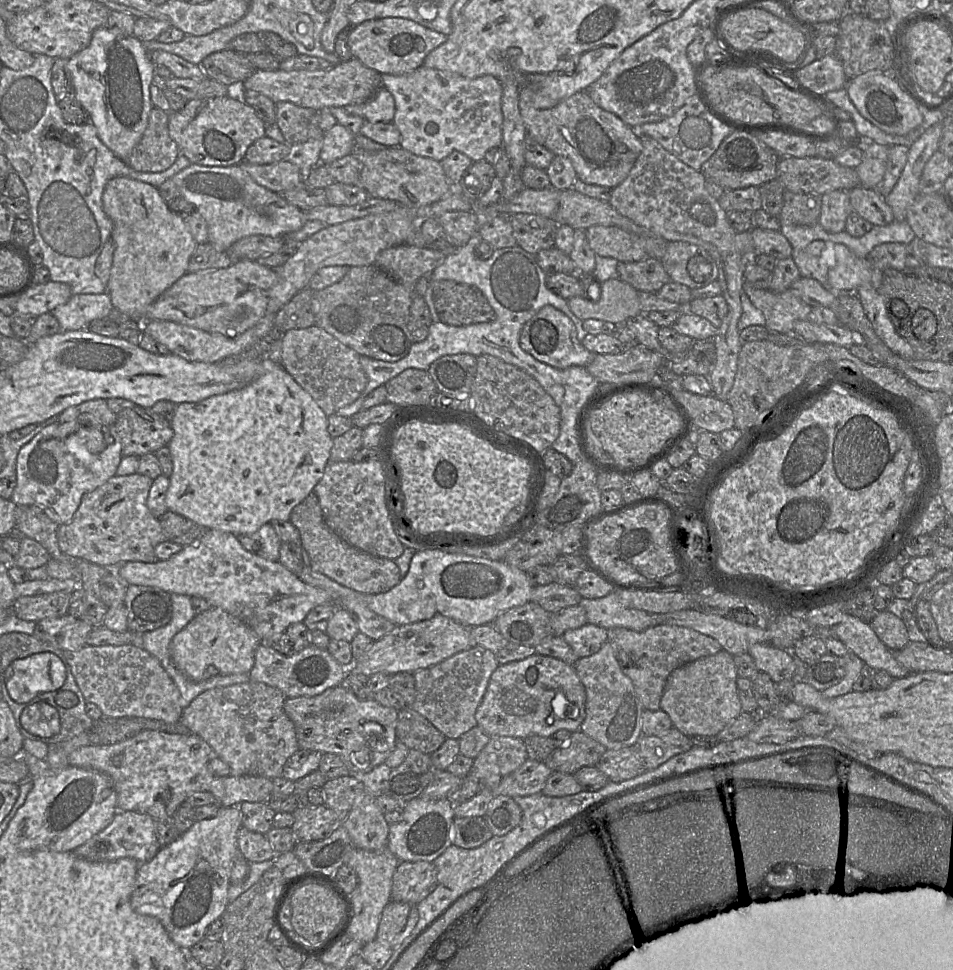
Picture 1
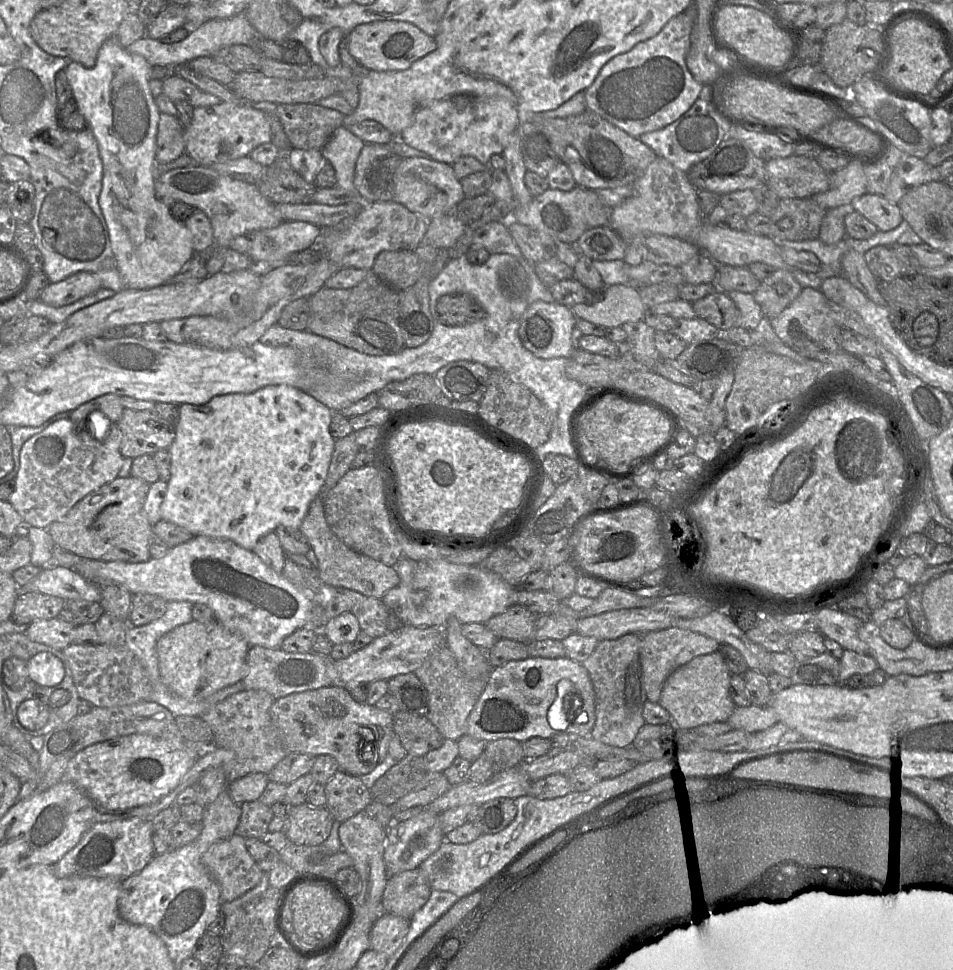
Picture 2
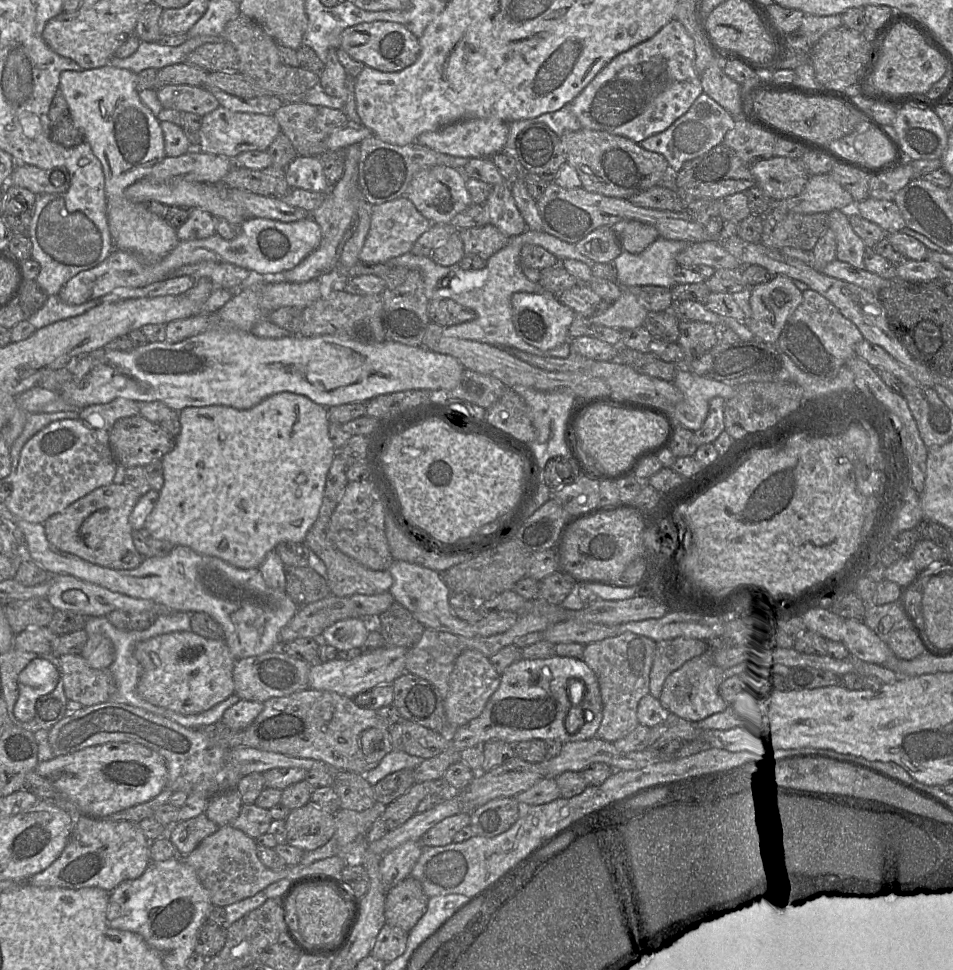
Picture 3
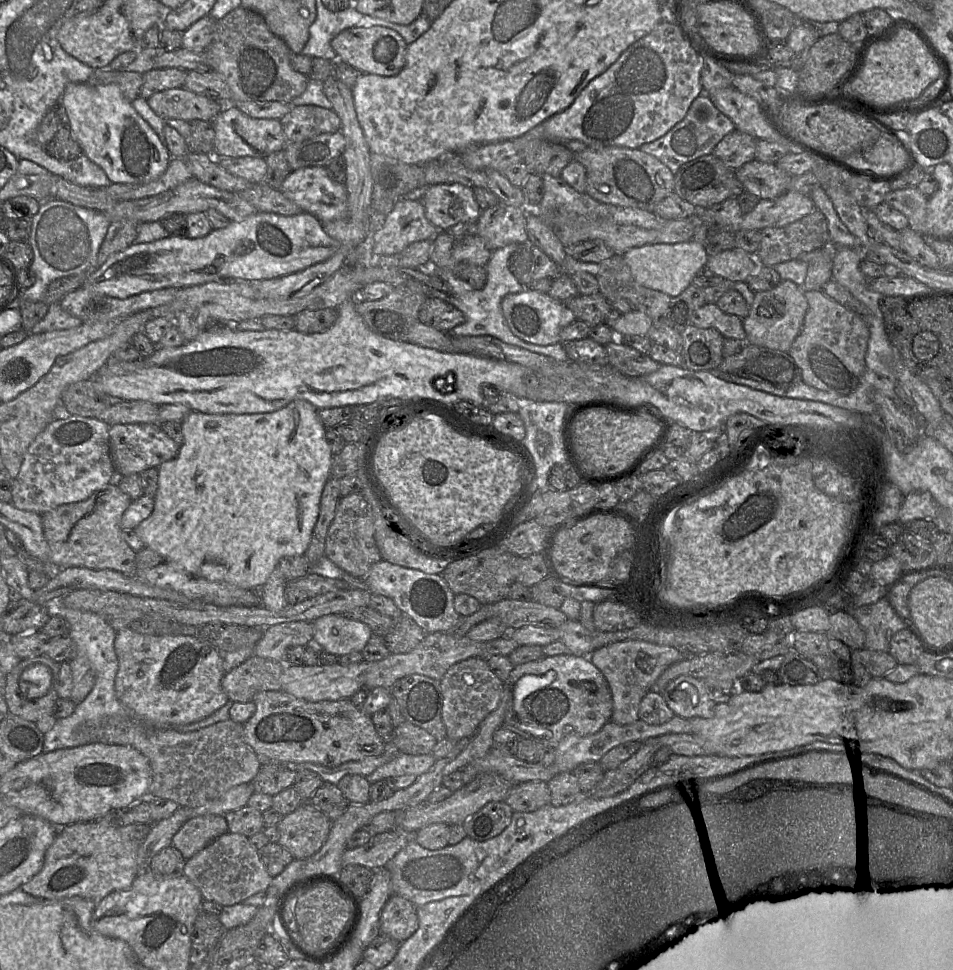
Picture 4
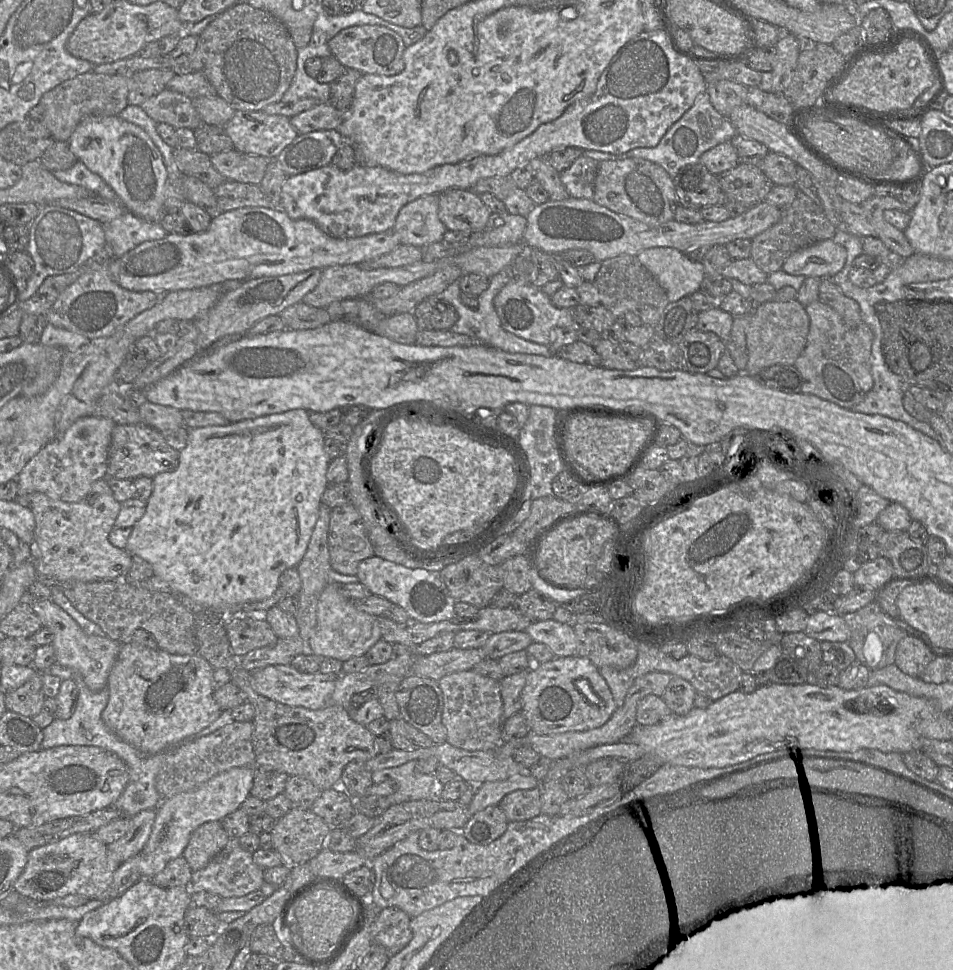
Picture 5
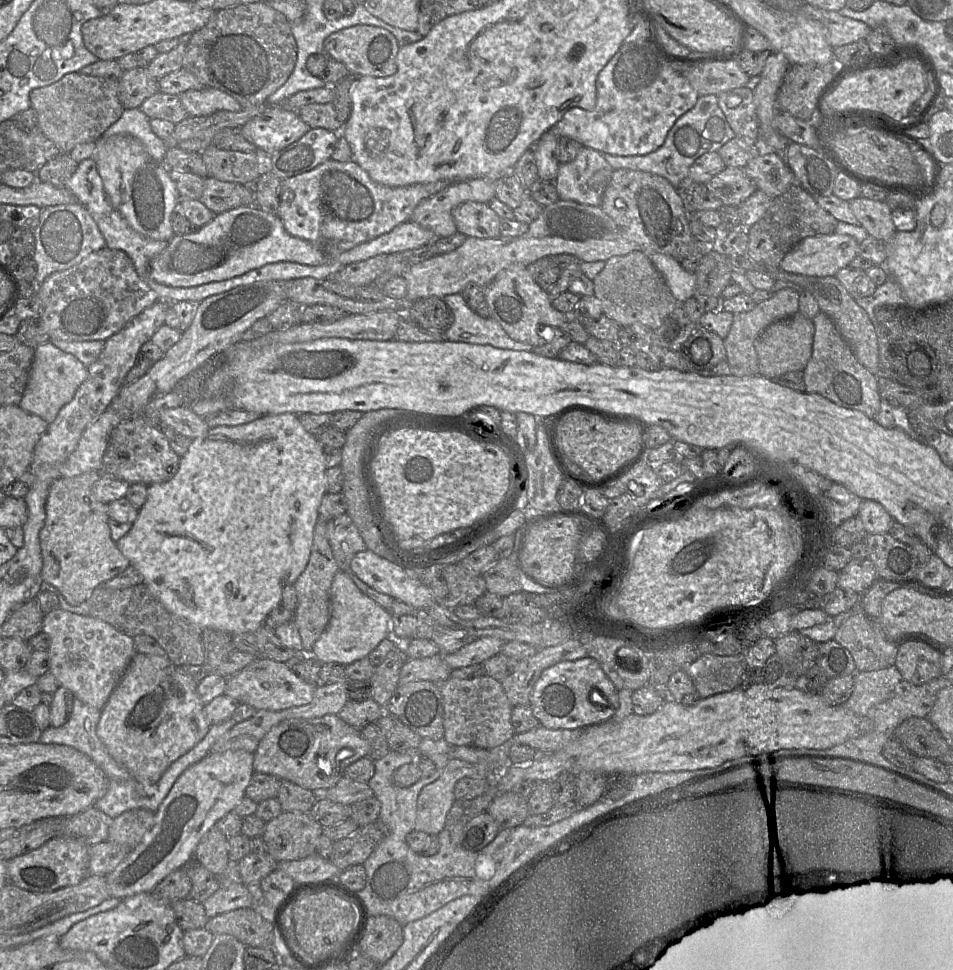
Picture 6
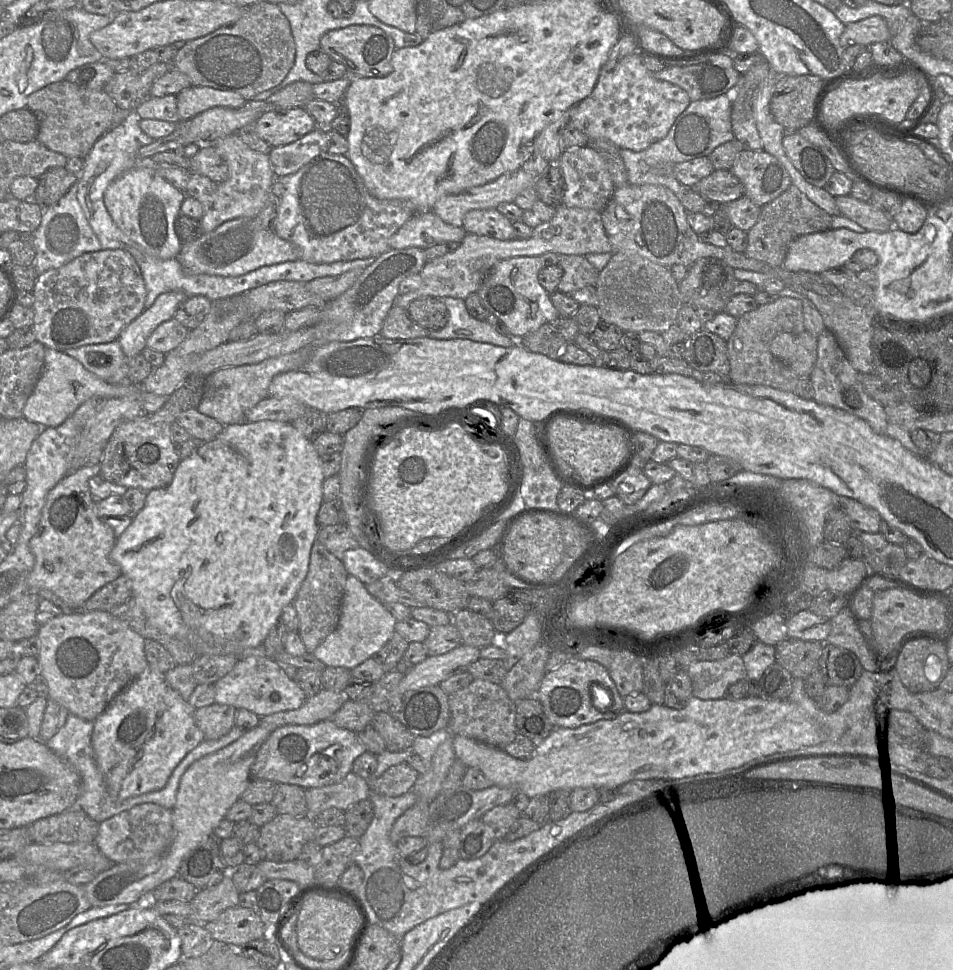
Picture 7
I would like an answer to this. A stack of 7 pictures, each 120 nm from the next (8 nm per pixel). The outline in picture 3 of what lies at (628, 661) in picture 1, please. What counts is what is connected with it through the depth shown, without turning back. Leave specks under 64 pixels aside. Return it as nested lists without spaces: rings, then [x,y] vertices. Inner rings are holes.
[[[673,638],[656,642],[650,672],[649,694],[659,699],[666,678],[687,661],[708,651],[705,640]]]

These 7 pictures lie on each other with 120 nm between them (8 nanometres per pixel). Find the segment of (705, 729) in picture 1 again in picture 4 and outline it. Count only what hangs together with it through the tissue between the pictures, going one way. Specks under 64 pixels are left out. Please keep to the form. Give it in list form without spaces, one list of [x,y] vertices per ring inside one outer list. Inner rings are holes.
[[[678,676],[664,688],[662,696],[674,714],[684,719],[712,718],[715,714],[716,703],[709,698],[709,687],[697,677]]]

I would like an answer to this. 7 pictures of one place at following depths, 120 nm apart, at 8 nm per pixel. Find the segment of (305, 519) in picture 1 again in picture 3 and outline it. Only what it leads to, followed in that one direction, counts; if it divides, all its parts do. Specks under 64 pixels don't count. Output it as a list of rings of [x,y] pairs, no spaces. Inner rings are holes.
[[[313,525],[307,532],[304,543],[325,564],[330,595],[339,597],[350,597],[354,594],[376,595],[388,592],[393,584],[393,577],[388,570],[369,569],[342,553],[328,537],[328,528],[323,529]]]

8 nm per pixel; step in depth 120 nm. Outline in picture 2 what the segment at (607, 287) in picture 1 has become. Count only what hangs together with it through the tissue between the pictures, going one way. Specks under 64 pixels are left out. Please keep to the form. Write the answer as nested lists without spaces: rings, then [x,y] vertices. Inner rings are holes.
[[[612,285],[606,287],[605,298],[597,304],[581,303],[571,307],[577,319],[583,319],[606,328],[643,320],[649,309],[635,286]]]

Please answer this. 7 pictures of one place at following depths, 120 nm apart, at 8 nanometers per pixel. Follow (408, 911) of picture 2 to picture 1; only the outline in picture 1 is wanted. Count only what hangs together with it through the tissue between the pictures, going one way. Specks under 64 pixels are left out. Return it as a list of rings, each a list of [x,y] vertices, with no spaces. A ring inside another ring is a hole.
[[[400,861],[392,878],[391,900],[418,904],[437,884],[432,862]]]

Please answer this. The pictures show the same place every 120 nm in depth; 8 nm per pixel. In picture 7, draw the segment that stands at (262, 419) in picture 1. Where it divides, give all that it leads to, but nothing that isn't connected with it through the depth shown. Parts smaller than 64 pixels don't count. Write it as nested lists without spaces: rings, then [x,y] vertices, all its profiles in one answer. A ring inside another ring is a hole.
[[[265,420],[225,426],[214,440],[198,443],[196,450],[180,461],[168,486],[147,492],[144,507],[133,515],[130,526],[116,540],[110,557],[120,566],[122,574],[131,580],[131,598],[154,627],[187,642],[198,656],[231,654],[242,657],[248,650],[261,647],[270,629],[280,619],[282,608],[293,603],[307,576],[311,549],[319,529],[317,514],[323,503],[324,479],[320,455],[313,441],[305,438],[292,424]]]

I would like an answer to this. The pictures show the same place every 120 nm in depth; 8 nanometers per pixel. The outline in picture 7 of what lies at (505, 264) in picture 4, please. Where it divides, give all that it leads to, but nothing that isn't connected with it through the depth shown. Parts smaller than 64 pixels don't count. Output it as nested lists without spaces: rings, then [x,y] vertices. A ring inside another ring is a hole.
[[[453,297],[440,299],[448,309],[448,323],[440,330],[429,331],[427,337],[439,340],[467,339],[501,347],[511,347],[516,344],[516,338],[500,333],[487,321],[472,317],[466,308],[464,299]]]

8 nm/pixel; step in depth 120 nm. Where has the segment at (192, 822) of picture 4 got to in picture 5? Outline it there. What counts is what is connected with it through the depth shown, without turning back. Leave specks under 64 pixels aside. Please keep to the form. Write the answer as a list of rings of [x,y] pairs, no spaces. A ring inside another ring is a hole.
[[[221,821],[205,822],[191,833],[183,857],[192,871],[203,869],[226,846],[228,840]]]

